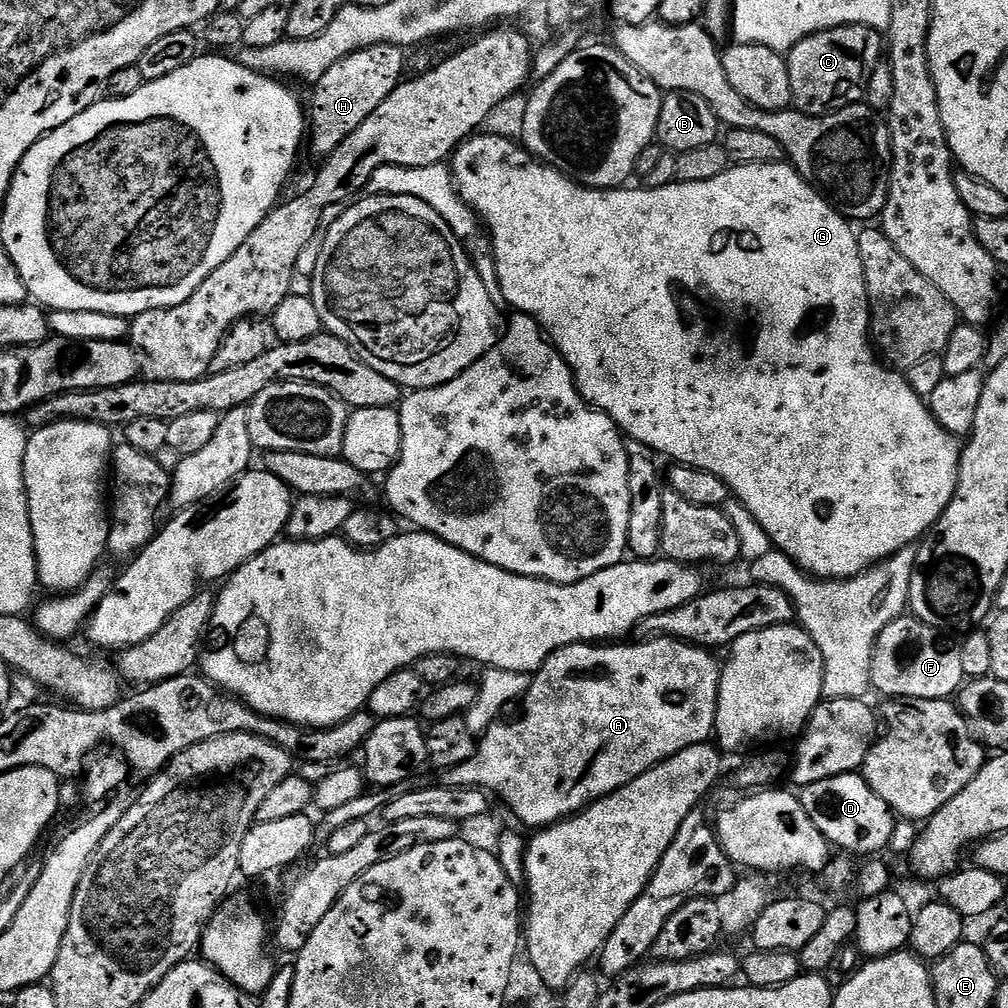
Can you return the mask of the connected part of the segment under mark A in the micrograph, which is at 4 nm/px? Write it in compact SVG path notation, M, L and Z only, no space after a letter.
M656 636L648 638L645 644L624 644L628 642L612 642L607 646L597 646L592 642L571 644L559 648L545 662L544 667L532 676L532 684L527 696L523 697L524 717L521 720L501 718L487 728L479 737L476 752L466 762L453 768L443 769L438 776L439 783L446 786L462 786L463 788L482 788L491 793L497 792L507 800L505 803L521 825L523 823L531 830L543 830L560 820L576 815L583 808L589 808L595 800L610 795L614 790L634 782L646 770L658 766L663 760L669 760L674 754L686 750L695 744L705 743L713 735L716 726L716 711L718 710L718 694L720 693L721 661L716 661L711 651L695 644L685 644L674 636Z

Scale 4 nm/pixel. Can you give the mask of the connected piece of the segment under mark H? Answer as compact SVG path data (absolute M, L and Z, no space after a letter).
M397 44L366 46L330 66L322 78L311 89L310 104L310 144L312 152L319 158L327 158L386 102L388 95L405 79L406 52Z

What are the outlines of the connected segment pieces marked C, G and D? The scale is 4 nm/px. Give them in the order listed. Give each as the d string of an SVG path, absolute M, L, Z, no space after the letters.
M847 24L827 28L802 38L786 53L791 107L808 116L828 116L865 99L870 74L881 63L886 52L886 40L881 29L865 24Z
M484 134L469 136L451 157L456 190L465 204L475 208L490 233L504 304L537 320L572 367L576 387L592 407L611 416L631 439L642 442L653 453L665 452L676 464L689 464L718 474L728 483L729 493L754 514L773 545L809 576L849 580L898 550L915 545L932 531L946 506L956 497L961 441L937 422L925 397L908 384L907 375L882 362L870 339L868 287L858 254L857 233L791 163L738 164L718 174L718 178L710 178L710 182L605 190L577 184L563 172L531 156L523 143L515 144L504 136L480 135Z
M855 772L838 774L822 782L807 785L799 793L806 814L820 828L820 833L828 839L829 845L849 848L861 852L861 857L872 858L887 846L896 832L897 817L876 791L868 785L863 775Z

